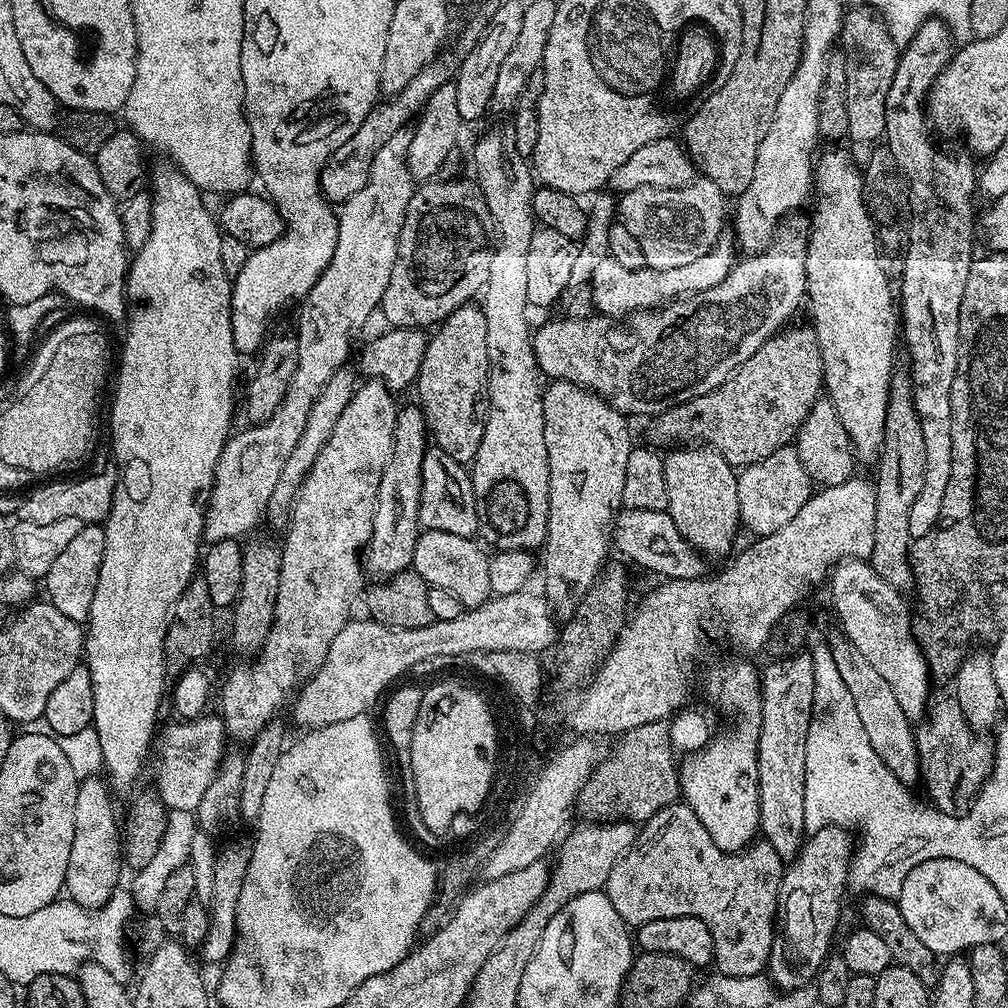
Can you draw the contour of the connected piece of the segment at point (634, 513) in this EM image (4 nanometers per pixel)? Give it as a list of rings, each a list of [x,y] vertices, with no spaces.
[[[624,510],[614,521],[614,548],[625,556],[625,561],[633,560],[652,572],[657,572],[664,580],[698,580],[705,575],[705,557],[674,526],[667,510]]]

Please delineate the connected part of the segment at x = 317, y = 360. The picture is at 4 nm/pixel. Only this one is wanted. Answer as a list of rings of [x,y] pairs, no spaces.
[[[408,126],[398,130],[398,134],[392,135],[382,145],[382,150],[374,154],[366,186],[362,186],[358,194],[339,205],[338,246],[334,246],[334,258],[330,258],[330,266],[322,270],[318,282],[314,282],[310,294],[306,294],[299,305],[300,325],[294,329],[298,342],[298,366],[294,370],[294,378],[290,378],[290,386],[286,386],[286,398],[282,398],[282,406],[278,406],[278,410],[274,410],[268,420],[248,426],[245,432],[237,431],[229,435],[218,460],[216,477],[204,514],[204,540],[208,544],[247,537],[253,531],[251,528],[259,522],[260,516],[262,520],[268,511],[270,494],[274,494],[274,486],[278,486],[282,466],[286,466],[286,458],[290,458],[298,438],[302,438],[302,426],[306,426],[310,406],[314,406],[318,394],[322,394],[326,382],[330,382],[333,374],[349,363],[348,355],[352,352],[352,339],[355,338],[356,331],[371,318],[372,311],[375,313],[379,309],[386,286],[390,286],[390,270],[394,270],[400,231],[414,191],[414,181],[406,162],[406,154],[410,154],[412,131]]]

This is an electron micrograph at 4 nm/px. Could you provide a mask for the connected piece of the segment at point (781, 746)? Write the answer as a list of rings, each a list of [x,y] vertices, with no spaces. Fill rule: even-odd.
[[[797,654],[795,656],[781,656],[773,659],[772,664],[768,664],[762,668],[760,678],[760,737],[758,738],[758,782],[760,783],[760,832],[763,839],[770,846],[774,846],[774,850],[778,850],[781,860],[791,862],[800,852],[800,847],[806,839],[806,831],[804,822],[805,815],[805,793],[806,793],[806,742],[807,730],[811,724],[813,716],[813,700],[814,700],[814,666],[812,659],[808,654]]]

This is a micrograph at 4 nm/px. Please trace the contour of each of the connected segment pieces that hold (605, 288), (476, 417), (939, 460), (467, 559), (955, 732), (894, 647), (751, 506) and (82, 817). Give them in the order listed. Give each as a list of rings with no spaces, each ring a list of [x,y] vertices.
[[[721,235],[709,252],[702,254],[702,258],[694,258],[687,266],[678,266],[670,270],[649,268],[626,270],[626,266],[616,262],[612,256],[606,257],[604,262],[595,268],[592,285],[592,306],[599,315],[613,318],[627,318],[637,312],[656,310],[661,306],[686,296],[693,296],[695,292],[710,290],[730,274],[730,270],[737,263],[738,248],[733,237]]]
[[[469,302],[454,310],[431,333],[414,385],[414,392],[420,395],[418,406],[424,411],[431,443],[443,455],[465,466],[471,465],[478,446],[482,446],[488,417],[486,318],[483,307],[474,305]]]
[[[935,18],[927,20],[921,28],[914,34],[914,38],[906,45],[903,45],[900,61],[894,70],[894,82],[890,82],[890,94],[886,94],[886,126],[884,127],[884,136],[886,137],[886,147],[892,154],[895,167],[902,173],[903,179],[906,181],[906,196],[908,192],[908,204],[912,207],[912,221],[908,224],[906,229],[906,247],[904,252],[904,273],[900,276],[900,284],[898,280],[898,324],[902,329],[902,344],[908,347],[908,360],[912,363],[910,367],[910,375],[912,378],[912,389],[914,390],[914,410],[918,410],[918,422],[922,422],[922,439],[926,446],[926,478],[923,481],[922,490],[919,491],[918,498],[914,501],[914,506],[910,511],[910,534],[913,540],[922,538],[926,534],[930,534],[930,530],[936,528],[938,518],[942,514],[942,498],[946,498],[946,485],[950,482],[950,470],[952,469],[952,443],[950,442],[950,422],[952,421],[952,383],[954,382],[954,374],[956,373],[956,363],[958,362],[958,350],[960,349],[960,327],[958,326],[958,318],[960,317],[960,303],[962,302],[962,290],[966,290],[966,278],[970,278],[970,270],[972,269],[972,261],[974,253],[972,253],[972,195],[977,195],[978,192],[978,168],[977,165],[972,165],[973,157],[968,154],[964,156],[955,156],[952,152],[943,152],[938,145],[932,141],[932,136],[928,133],[928,124],[930,125],[929,117],[926,115],[926,97],[928,89],[932,87],[932,83],[936,80],[936,76],[947,66],[954,53],[954,37],[948,25],[942,20]]]
[[[421,531],[419,538],[414,546],[414,554],[412,555],[411,571],[418,573],[423,578],[429,588],[437,588],[438,590],[446,590],[446,594],[450,594],[454,598],[458,598],[458,602],[465,609],[478,608],[481,604],[485,604],[493,595],[490,586],[490,566],[489,553],[484,553],[482,549],[476,545],[475,539],[467,536],[459,536],[458,534],[446,534],[445,532]]]
[[[955,698],[942,699],[931,705],[926,719],[915,729],[920,774],[922,784],[928,787],[927,799],[931,807],[947,816],[963,816],[992,773],[994,744],[987,735],[977,732],[966,722],[966,714]]]
[[[849,558],[840,561],[830,572],[830,585],[832,584],[832,608],[840,619],[843,635],[847,636],[854,647],[859,650],[874,666],[875,672],[885,680],[894,690],[894,698],[898,698],[898,706],[902,706],[902,714],[913,722],[925,719],[930,708],[930,700],[924,696],[925,687],[930,683],[928,676],[928,662],[923,651],[917,651],[912,638],[908,632],[908,617],[904,612],[902,592],[883,580],[881,576],[872,569],[868,560]]]
[[[792,446],[779,448],[770,454],[770,458],[762,458],[762,462],[747,465],[736,480],[741,523],[745,529],[750,528],[751,535],[758,538],[769,536],[786,526],[806,504],[814,490],[813,481],[802,466],[802,458]]]
[[[99,775],[81,779],[76,786],[74,843],[70,846],[64,887],[67,899],[83,908],[101,908],[121,887],[122,828],[118,816],[116,820],[111,794],[109,785]]]

